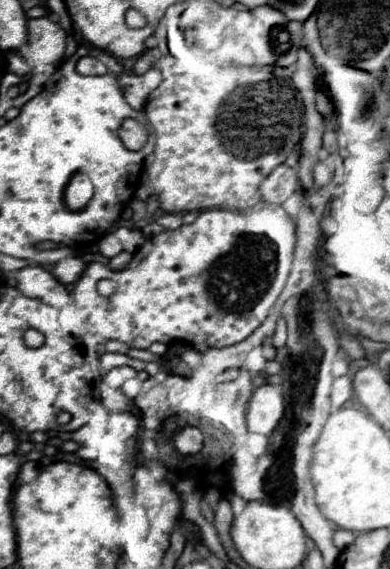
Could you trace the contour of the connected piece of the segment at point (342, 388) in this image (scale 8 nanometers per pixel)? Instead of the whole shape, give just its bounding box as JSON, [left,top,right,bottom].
[332,375,352,407]

